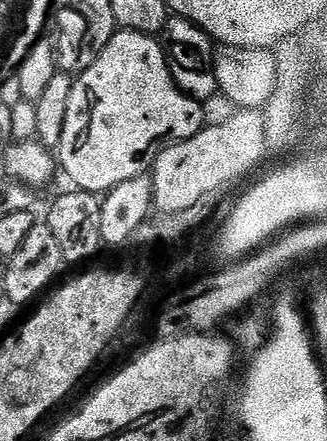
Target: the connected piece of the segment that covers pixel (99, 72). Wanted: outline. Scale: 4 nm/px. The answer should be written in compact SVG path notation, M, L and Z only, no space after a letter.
M115 31L114 37L108 42L108 46L104 46L100 58L96 58L96 62L92 62L92 66L88 66L88 70L77 73L72 86L72 98L68 102L68 118L64 118L64 134L60 138L56 149L57 163L63 173L66 171L66 176L74 183L71 185L75 189L95 194L105 194L111 188L120 186L120 182L128 182L128 178L145 176L153 169L154 163L158 161L159 154L165 148L169 148L171 144L179 144L182 140L191 140L197 132L202 131L204 125L202 123L201 103L193 97L187 96L178 88L170 70L167 49L163 45L161 48L156 41L157 39L154 36L146 36L142 32Z

